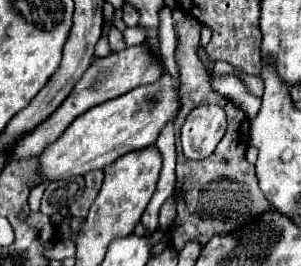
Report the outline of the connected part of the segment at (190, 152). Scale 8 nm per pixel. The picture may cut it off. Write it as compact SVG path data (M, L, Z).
M220 106L194 108L182 126L184 156L193 160L208 158L226 132L226 114Z

